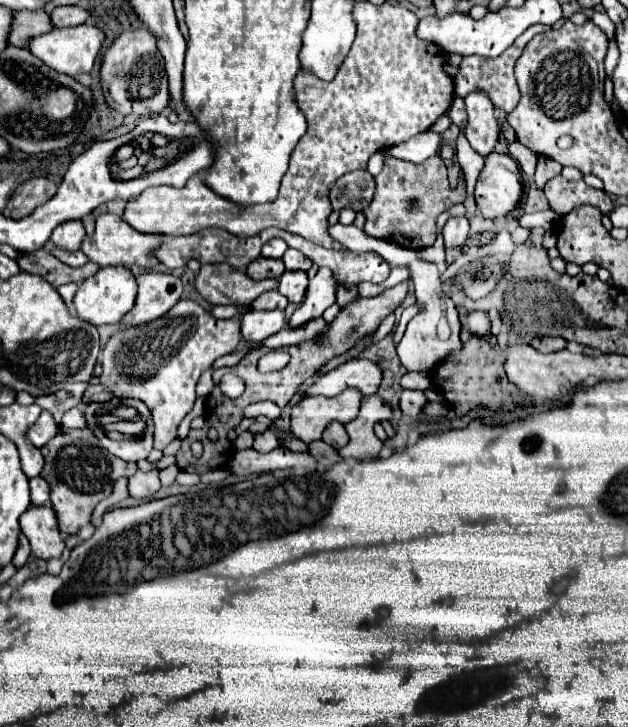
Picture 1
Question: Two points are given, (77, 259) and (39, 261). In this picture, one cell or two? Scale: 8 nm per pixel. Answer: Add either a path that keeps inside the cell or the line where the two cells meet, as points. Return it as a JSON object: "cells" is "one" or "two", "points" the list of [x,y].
{"cells":"two","points":[[44,248],[46,252],[51,252],[58,260],[74,268],[82,267],[89,262]]}

